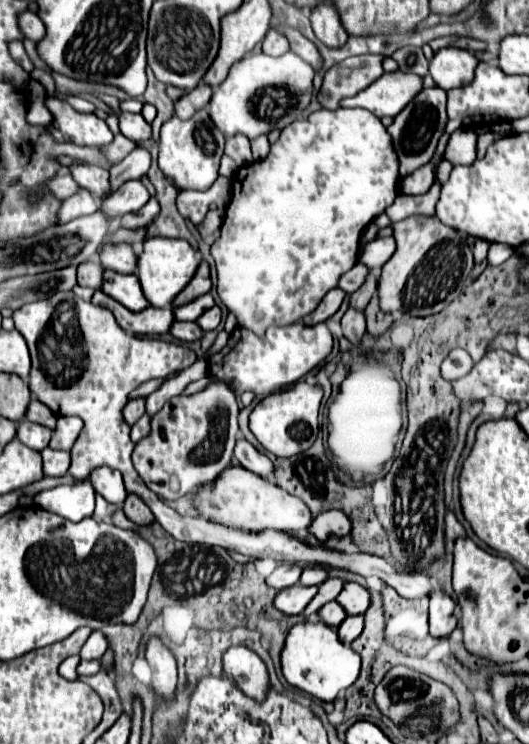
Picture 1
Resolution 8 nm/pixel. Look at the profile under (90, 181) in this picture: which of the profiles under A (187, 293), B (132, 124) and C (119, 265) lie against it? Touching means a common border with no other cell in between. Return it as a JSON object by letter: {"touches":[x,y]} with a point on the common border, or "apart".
{"A":"apart","B":"apart","C":"apart"}

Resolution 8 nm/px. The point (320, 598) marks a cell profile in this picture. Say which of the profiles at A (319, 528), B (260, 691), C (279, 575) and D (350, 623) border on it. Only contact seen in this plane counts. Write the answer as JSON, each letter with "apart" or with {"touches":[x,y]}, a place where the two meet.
{"A":"apart","B":"apart","C":"apart","D":"apart"}

